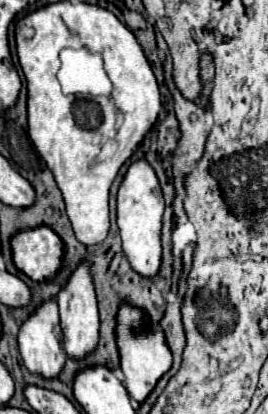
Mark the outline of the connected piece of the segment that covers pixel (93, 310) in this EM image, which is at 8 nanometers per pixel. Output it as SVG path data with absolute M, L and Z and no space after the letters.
M81 260L79 266L71 272L69 280L57 294L59 314L61 314L61 328L63 328L63 344L67 350L67 356L71 358L83 358L87 352L91 352L97 346L99 340L99 314L97 314L97 296L95 286L91 278L91 266L87 260Z

